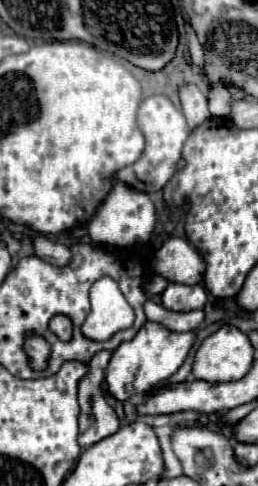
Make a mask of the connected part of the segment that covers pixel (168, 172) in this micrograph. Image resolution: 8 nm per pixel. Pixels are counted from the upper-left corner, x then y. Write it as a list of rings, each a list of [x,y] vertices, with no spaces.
[[[150,96],[142,100],[138,110],[138,126],[146,138],[146,148],[142,156],[130,164],[118,170],[116,180],[140,190],[140,192],[158,192],[164,188],[164,184],[172,178],[176,172],[176,162],[182,158],[182,146],[184,140],[190,136],[190,128],[186,124],[186,118],[182,110],[178,110],[168,96]]]

